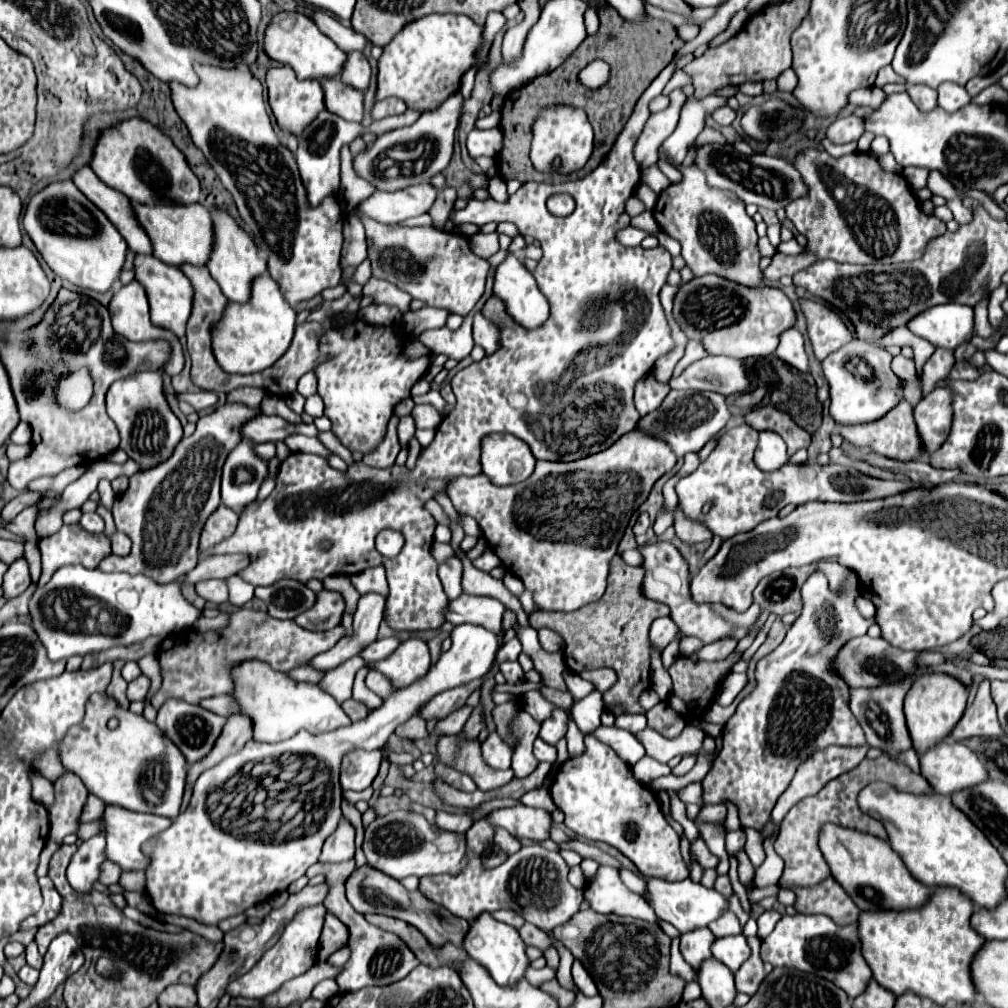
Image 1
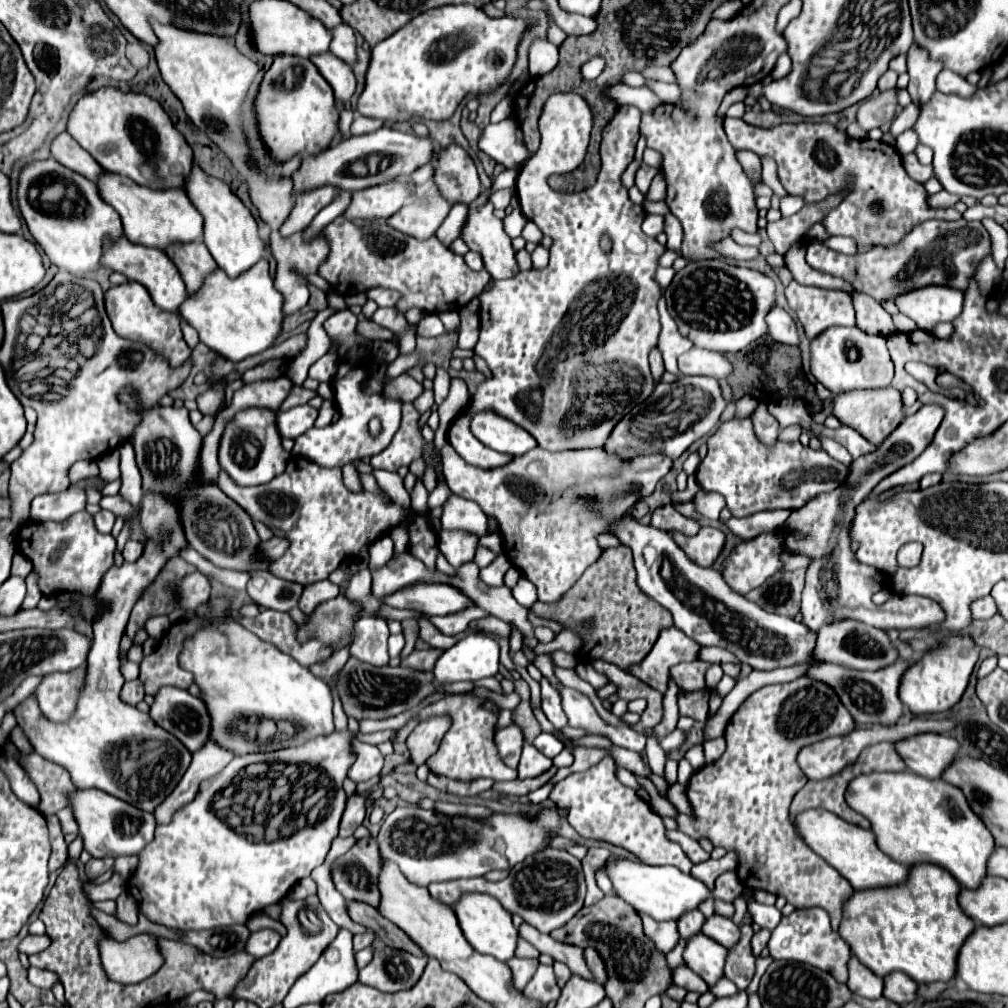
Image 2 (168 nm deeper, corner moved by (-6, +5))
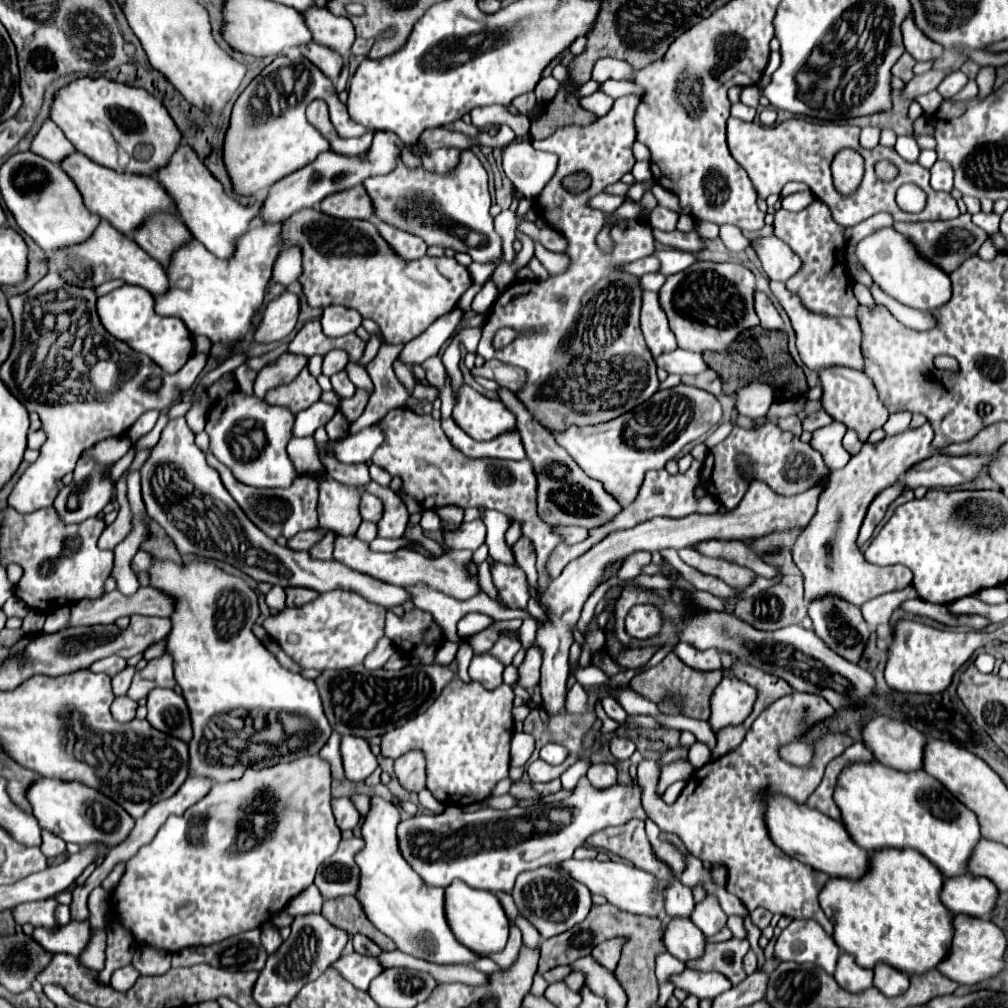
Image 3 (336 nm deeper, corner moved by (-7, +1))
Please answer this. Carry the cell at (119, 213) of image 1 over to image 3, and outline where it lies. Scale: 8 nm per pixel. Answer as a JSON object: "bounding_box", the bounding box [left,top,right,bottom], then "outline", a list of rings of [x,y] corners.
{"bounding_box":[31,120,73,162],"outline":[[[45,120],[37,134],[33,136],[31,142],[31,152],[51,160],[51,162],[61,162],[69,152],[73,152],[71,142],[65,138],[61,128],[53,120]]]}

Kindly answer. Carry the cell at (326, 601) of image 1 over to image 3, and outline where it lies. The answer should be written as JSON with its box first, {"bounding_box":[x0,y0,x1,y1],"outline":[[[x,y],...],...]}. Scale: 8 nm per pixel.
{"bounding_box":[285,588,319,606],"outline":[[[285,588],[285,594],[287,594],[285,600],[287,606],[303,606],[305,602],[311,602],[315,600],[315,596],[319,596],[315,590],[309,588]]]}

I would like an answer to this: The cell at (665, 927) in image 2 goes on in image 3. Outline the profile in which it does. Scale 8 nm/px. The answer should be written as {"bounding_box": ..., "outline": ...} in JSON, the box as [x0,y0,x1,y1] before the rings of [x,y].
{"bounding_box":[657,952,685,1006],"outline":[[[663,952],[659,954],[657,958],[657,980],[659,980],[659,1006],[665,1006],[667,1000],[673,996],[673,982],[671,982],[671,976],[675,974],[681,974],[685,970],[685,964],[679,962],[675,956],[671,956],[669,952]]]}

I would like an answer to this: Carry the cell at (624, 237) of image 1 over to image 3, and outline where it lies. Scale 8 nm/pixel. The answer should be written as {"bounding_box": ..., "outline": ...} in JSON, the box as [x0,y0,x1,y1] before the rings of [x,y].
{"bounding_box":[649,206,679,230],"outline":[[[657,206],[653,208],[651,216],[649,216],[649,224],[653,228],[661,228],[661,230],[675,230],[677,226],[677,220],[679,220],[679,214],[669,210],[669,208],[663,208],[663,206]]]}

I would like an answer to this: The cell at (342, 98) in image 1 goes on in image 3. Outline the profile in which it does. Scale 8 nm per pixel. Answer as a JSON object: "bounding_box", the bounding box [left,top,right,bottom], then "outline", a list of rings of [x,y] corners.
{"bounding_box":[299,42,343,82],"outline":[[[315,42],[303,44],[303,46],[299,46],[299,50],[301,50],[301,54],[303,54],[305,58],[309,58],[327,78],[331,78],[333,82],[337,80],[341,68],[343,68],[343,56],[341,56],[339,52],[329,50],[327,46],[321,46],[321,44],[315,44]]]}

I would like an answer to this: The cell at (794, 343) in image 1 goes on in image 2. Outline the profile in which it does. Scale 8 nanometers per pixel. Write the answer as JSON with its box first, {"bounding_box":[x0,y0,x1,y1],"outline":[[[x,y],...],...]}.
{"bounding_box":[768,308,800,346],"outline":[[[782,308],[770,310],[770,314],[768,314],[768,326],[770,326],[770,336],[776,342],[788,344],[788,346],[798,346],[800,344],[800,336],[798,336],[798,330],[796,330],[796,322]]]}

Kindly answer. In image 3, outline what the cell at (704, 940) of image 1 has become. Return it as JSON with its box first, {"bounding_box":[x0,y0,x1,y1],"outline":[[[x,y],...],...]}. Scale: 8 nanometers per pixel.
{"bounding_box":[663,878,695,918],"outline":[[[677,878],[665,886],[663,890],[663,904],[665,904],[665,912],[667,916],[685,916],[689,918],[693,906],[695,906],[695,900],[693,900],[693,894],[691,894],[691,888],[683,886]]]}

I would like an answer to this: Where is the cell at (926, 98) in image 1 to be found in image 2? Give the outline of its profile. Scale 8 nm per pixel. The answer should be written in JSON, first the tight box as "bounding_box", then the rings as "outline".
{"bounding_box":[906,46,942,106],"outline":[[[918,46],[910,48],[908,52],[910,84],[906,90],[910,92],[910,98],[916,106],[932,98],[932,94],[936,92],[936,76],[940,70],[942,66],[938,66],[938,62],[930,62],[930,58],[926,58],[926,54],[918,50]]]}

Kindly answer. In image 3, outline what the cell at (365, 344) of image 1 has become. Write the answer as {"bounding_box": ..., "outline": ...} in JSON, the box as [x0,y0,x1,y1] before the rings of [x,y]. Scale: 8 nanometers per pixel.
{"bounding_box":[331,426,383,464],"outline":[[[369,426],[367,430],[361,430],[355,436],[345,436],[337,442],[331,442],[333,452],[341,462],[357,464],[357,462],[369,462],[375,448],[383,442],[383,434],[377,426]]]}

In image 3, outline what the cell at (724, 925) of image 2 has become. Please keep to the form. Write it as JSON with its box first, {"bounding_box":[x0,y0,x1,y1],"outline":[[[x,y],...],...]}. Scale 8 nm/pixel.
{"bounding_box":[689,894,727,936],"outline":[[[707,894],[701,902],[697,902],[695,910],[691,912],[689,918],[705,936],[717,934],[727,922],[727,916],[723,914],[723,910],[713,894]]]}

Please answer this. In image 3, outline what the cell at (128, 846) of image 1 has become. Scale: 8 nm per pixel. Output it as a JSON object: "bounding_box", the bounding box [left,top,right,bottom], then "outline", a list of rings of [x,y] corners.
{"bounding_box":[25,776,135,846],"outline":[[[41,776],[27,788],[25,798],[31,804],[41,830],[49,830],[65,842],[75,842],[79,846],[87,846],[91,842],[107,842],[109,846],[115,846],[123,842],[123,838],[131,832],[131,826],[135,826],[135,820],[117,802],[77,780],[67,782]]]}

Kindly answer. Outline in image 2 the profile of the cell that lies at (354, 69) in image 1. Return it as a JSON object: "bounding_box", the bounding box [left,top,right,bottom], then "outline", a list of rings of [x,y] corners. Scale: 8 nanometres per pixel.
{"bounding_box":[330,24,358,66],"outline":[[[344,24],[344,26],[338,26],[338,30],[332,30],[332,34],[334,34],[334,42],[330,46],[330,52],[350,66],[356,64],[358,62],[358,54],[356,54],[358,46],[356,46],[354,30],[348,24]]]}

